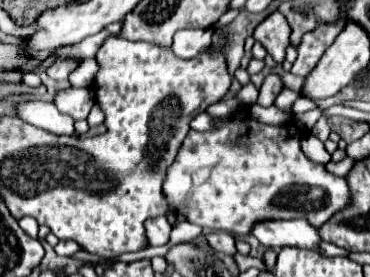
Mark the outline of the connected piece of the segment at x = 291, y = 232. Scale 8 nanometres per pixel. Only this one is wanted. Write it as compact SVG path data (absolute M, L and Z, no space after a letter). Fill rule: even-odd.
M304 218L298 220L270 220L260 222L254 226L252 234L264 244L266 248L306 248L306 250L318 250L320 248L320 232L316 226L308 226Z

